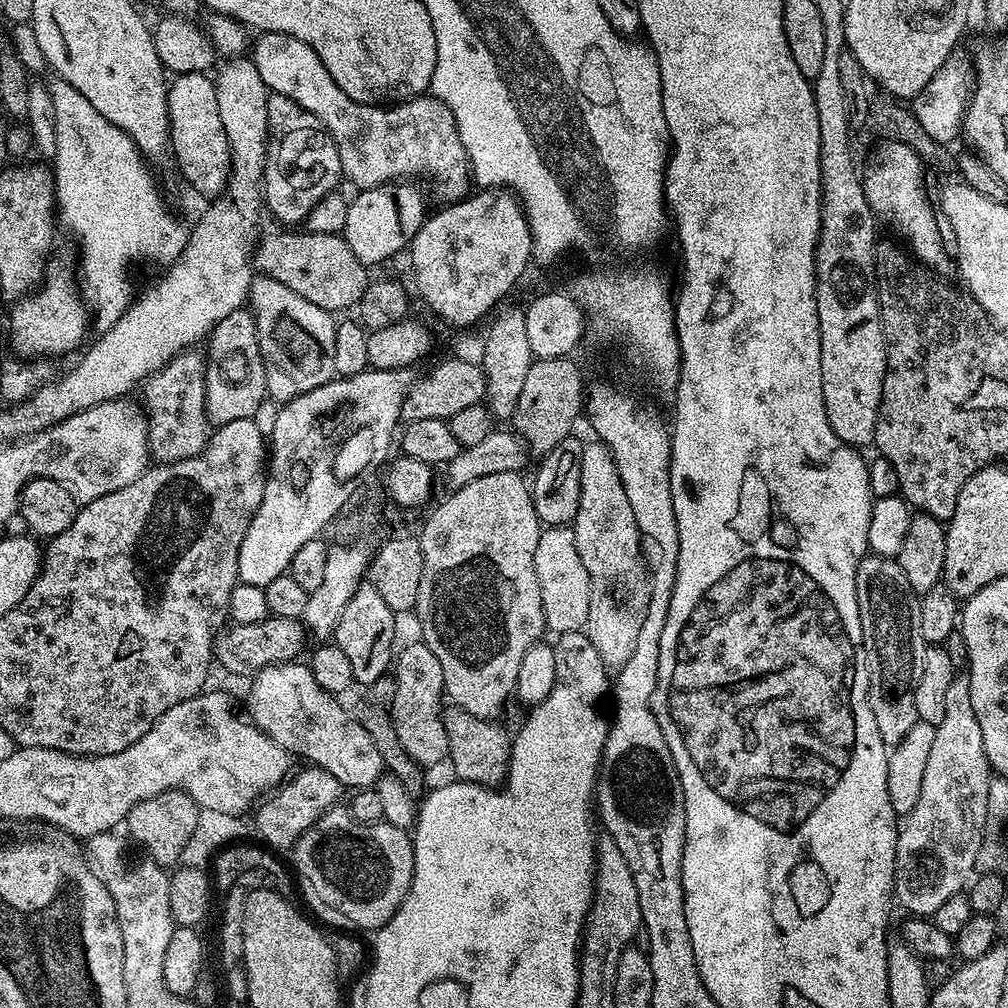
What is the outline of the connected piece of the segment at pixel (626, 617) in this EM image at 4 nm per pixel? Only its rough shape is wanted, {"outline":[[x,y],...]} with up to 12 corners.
{"outline":[[585,443],[574,531],[583,631],[605,669],[634,651],[650,596],[607,446]]}

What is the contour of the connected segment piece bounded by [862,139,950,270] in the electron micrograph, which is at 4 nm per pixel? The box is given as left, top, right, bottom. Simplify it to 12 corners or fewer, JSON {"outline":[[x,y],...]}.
{"outline":[[881,139],[862,176],[877,221],[932,270],[950,264],[926,165]]}

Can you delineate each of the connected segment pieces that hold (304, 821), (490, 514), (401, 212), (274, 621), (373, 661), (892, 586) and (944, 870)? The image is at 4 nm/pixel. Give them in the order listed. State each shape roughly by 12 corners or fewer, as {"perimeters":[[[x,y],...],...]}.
{"perimeters":[[[308,766],[255,809],[259,839],[291,849],[340,804],[342,785]],[[486,474],[418,532],[444,691],[496,714],[545,635],[529,481]],[[408,182],[348,200],[344,240],[366,266],[407,249],[426,219]],[[269,614],[217,639],[214,660],[251,678],[295,661],[306,625]],[[367,582],[346,602],[334,643],[357,685],[393,667],[397,613]],[[890,556],[856,568],[868,701],[885,746],[918,721],[920,596]],[[967,671],[946,689],[894,896],[916,918],[982,860],[990,765]]]}

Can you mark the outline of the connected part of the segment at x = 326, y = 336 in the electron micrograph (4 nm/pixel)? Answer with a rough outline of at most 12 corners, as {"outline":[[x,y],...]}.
{"outline":[[253,275],[248,291],[268,396],[337,375],[337,317]]}

